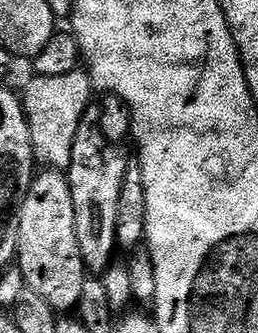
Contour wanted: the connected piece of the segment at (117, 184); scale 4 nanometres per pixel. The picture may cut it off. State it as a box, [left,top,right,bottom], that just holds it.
[65,107,129,277]

